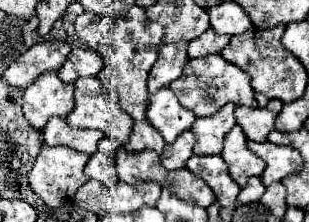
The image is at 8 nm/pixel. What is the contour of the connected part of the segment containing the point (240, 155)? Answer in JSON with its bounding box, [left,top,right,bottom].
[221,124,263,186]

